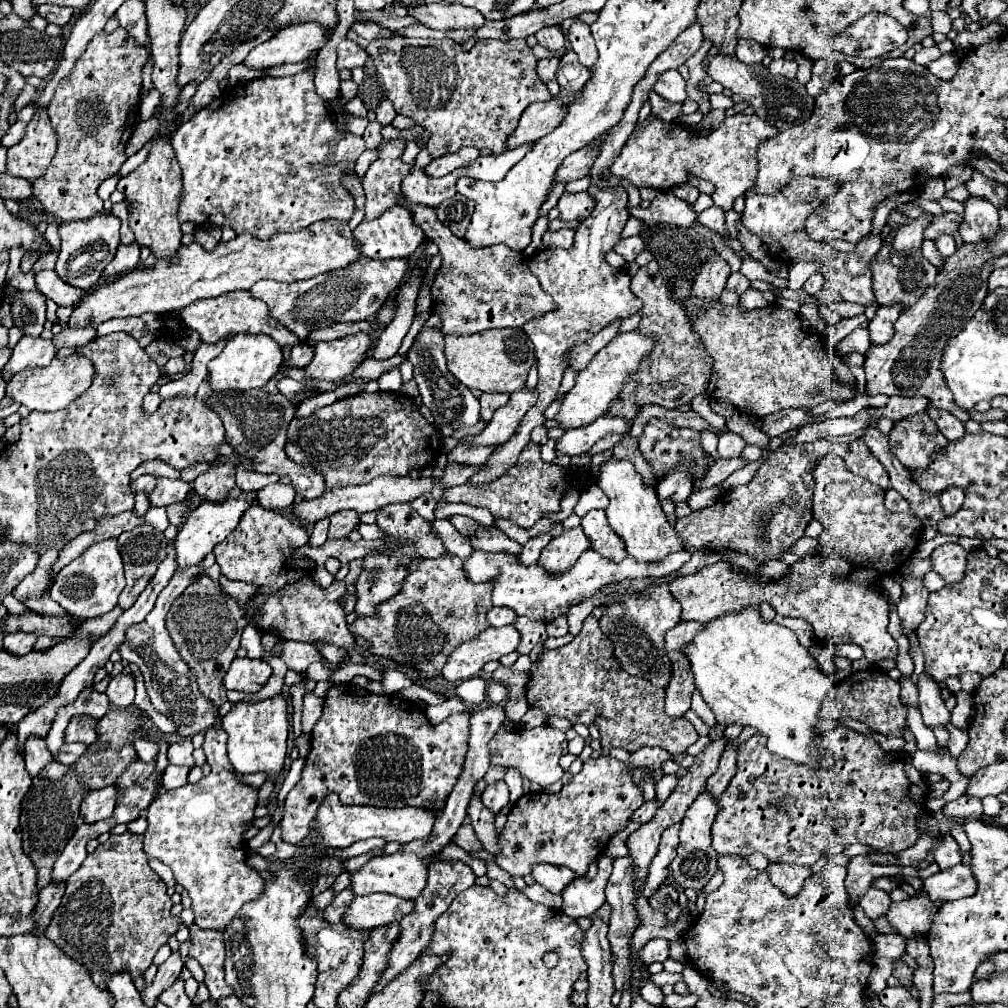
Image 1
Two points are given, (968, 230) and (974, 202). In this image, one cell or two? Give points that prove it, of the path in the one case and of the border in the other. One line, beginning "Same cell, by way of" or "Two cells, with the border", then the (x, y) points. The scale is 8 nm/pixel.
Same cell, by way of (974, 233), (974, 226)

